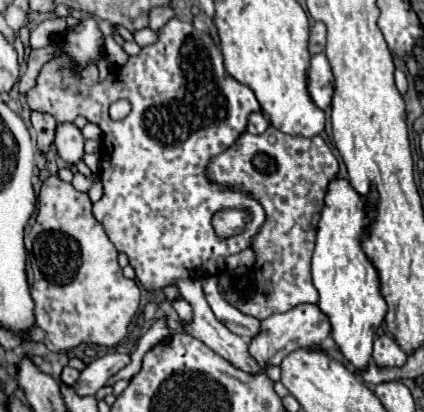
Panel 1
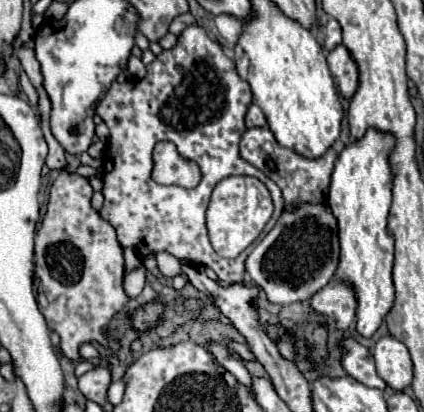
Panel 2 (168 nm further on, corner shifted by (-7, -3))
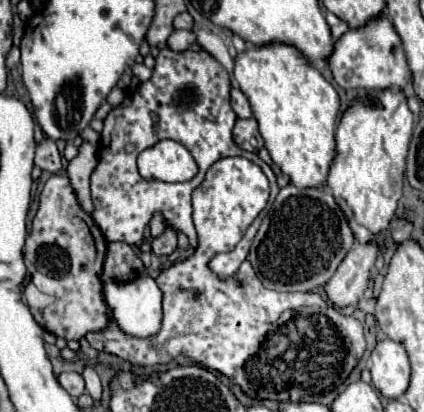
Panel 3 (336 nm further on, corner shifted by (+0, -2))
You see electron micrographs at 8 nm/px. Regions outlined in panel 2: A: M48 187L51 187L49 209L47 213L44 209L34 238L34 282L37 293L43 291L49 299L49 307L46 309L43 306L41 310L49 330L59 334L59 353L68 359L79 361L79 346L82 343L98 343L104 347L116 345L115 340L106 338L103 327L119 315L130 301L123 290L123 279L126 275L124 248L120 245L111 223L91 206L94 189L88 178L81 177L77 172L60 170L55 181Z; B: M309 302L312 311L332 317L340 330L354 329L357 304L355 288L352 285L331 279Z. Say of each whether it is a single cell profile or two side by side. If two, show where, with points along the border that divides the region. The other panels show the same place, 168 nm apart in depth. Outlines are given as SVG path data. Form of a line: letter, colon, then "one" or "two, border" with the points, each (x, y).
A: one
B: one

